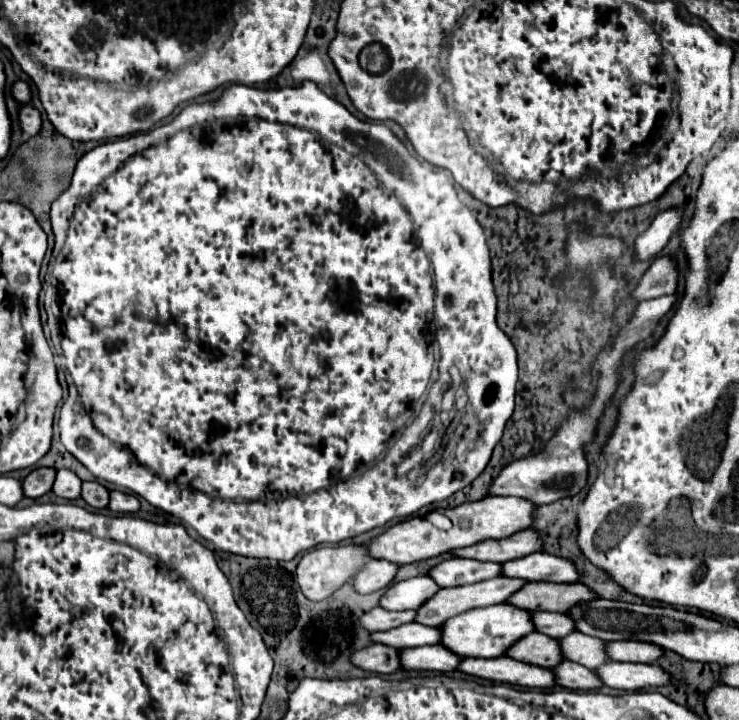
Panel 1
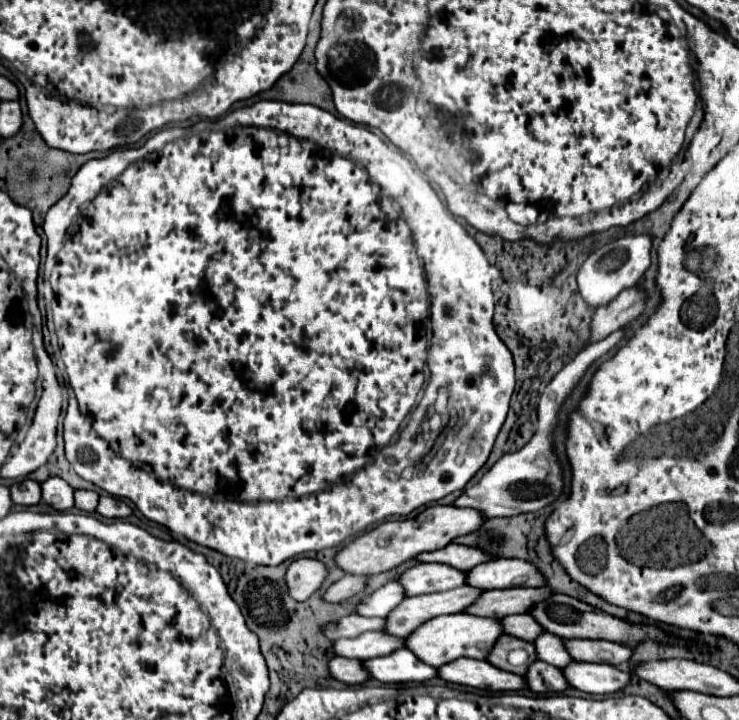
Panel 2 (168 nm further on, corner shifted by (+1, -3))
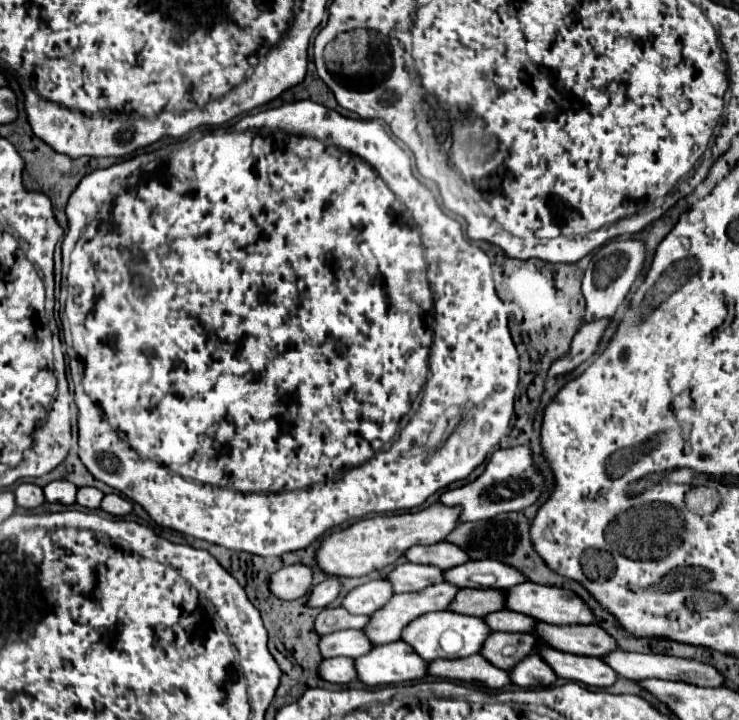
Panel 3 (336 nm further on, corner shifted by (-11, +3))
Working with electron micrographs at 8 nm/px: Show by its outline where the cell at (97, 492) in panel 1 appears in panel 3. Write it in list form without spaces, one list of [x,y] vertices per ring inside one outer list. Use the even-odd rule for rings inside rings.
[[[80,487],[76,501],[88,509],[98,509],[102,503],[102,497],[104,497],[104,493],[96,487]]]

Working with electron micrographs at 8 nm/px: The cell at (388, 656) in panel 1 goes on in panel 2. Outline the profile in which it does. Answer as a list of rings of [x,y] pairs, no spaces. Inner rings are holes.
[[[334,657],[328,663],[328,671],[334,679],[346,683],[346,685],[358,685],[368,679],[368,673],[364,671],[362,663],[356,659],[344,659],[344,657]]]

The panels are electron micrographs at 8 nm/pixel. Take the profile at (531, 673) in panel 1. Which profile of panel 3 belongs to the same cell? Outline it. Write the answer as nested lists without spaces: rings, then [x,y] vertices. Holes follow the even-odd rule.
[[[482,655],[432,661],[428,665],[428,675],[442,677],[442,679],[458,679],[466,683],[480,683],[486,685],[488,689],[502,689],[512,683],[508,671],[494,667]]]

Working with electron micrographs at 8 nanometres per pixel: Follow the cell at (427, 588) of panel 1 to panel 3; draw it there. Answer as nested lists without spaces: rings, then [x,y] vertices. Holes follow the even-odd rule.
[[[378,579],[378,581],[370,581],[366,585],[352,589],[344,597],[342,607],[346,607],[350,613],[372,615],[374,611],[382,609],[390,601],[392,595],[394,595],[392,583],[388,579]]]

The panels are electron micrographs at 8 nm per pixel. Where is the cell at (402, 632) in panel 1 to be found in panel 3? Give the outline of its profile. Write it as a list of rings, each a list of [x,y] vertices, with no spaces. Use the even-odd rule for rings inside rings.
[[[348,629],[332,635],[324,635],[320,641],[320,651],[322,657],[362,657],[372,649],[372,641],[360,631],[360,629]]]

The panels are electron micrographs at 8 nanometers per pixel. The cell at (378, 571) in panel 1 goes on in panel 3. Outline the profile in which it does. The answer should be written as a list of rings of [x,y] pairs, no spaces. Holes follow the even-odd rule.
[[[328,577],[326,581],[322,581],[320,585],[316,585],[312,589],[310,605],[312,607],[326,607],[326,605],[330,605],[340,595],[340,589],[342,589],[342,581],[338,577]]]

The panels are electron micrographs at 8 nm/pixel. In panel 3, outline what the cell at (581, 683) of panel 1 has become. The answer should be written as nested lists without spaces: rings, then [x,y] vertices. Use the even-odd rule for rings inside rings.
[[[532,653],[532,657],[526,657],[514,671],[510,671],[512,683],[520,687],[550,687],[558,677],[550,669],[548,663],[538,653]]]

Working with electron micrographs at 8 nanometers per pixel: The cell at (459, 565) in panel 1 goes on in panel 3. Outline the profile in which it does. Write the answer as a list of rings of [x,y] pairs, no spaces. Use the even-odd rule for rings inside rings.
[[[404,563],[398,565],[390,575],[388,581],[392,581],[394,593],[408,593],[408,591],[420,591],[428,585],[444,583],[444,571],[434,565],[416,565],[416,563]]]

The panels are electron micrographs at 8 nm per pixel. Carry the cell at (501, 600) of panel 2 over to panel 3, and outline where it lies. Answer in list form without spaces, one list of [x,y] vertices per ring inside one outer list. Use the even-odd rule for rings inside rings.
[[[460,589],[456,601],[448,607],[464,615],[484,615],[506,607],[506,593],[500,589]]]

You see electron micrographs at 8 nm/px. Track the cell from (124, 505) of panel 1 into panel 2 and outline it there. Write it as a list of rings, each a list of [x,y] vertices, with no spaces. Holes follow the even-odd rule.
[[[110,495],[100,497],[100,503],[98,503],[96,511],[106,519],[124,519],[132,513],[132,509],[124,501],[120,501],[116,497],[110,497]]]

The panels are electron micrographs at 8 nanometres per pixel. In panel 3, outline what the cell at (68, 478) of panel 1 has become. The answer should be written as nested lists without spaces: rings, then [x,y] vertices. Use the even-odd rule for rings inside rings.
[[[60,479],[60,481],[52,481],[44,487],[44,495],[46,495],[46,501],[50,503],[62,503],[62,505],[72,505],[76,503],[76,491],[78,487],[66,479]]]

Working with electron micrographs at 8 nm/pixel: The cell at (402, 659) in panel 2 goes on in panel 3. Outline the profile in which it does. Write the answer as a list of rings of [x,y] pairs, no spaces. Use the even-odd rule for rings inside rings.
[[[406,641],[376,645],[370,653],[356,659],[358,679],[370,687],[396,685],[428,675],[428,661],[416,655]]]

